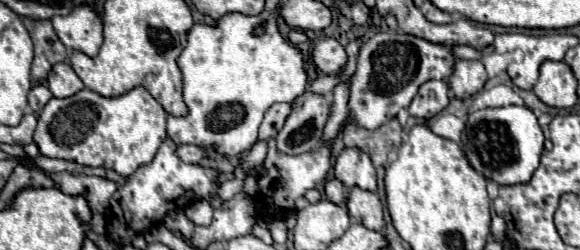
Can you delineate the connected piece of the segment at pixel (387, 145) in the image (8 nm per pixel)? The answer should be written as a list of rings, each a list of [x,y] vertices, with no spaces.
[[[392,118],[388,124],[380,126],[378,130],[360,130],[356,128],[356,124],[348,124],[344,128],[342,140],[348,148],[358,148],[364,154],[368,154],[374,166],[386,166],[388,154],[402,144],[400,132],[402,128],[396,118]]]

